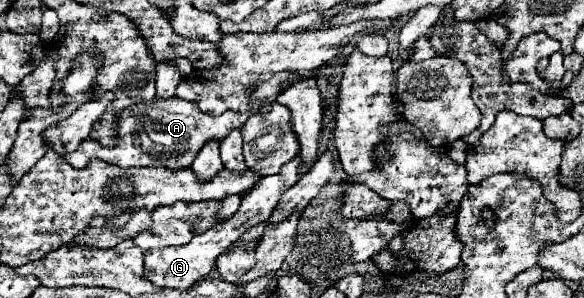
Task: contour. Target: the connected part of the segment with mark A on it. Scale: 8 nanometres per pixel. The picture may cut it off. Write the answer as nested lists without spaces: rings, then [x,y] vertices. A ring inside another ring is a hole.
[[[179,97],[171,99],[151,99],[137,105],[127,107],[119,113],[117,119],[117,135],[115,147],[105,147],[97,139],[85,139],[75,151],[65,153],[63,159],[71,163],[73,167],[85,167],[89,159],[103,159],[107,163],[113,163],[117,167],[189,167],[195,159],[195,155],[201,151],[203,143],[207,139],[223,139],[227,131],[241,127],[249,119],[251,111],[247,113],[235,113],[225,111],[217,117],[207,115],[199,111],[199,107],[193,101],[185,101]]]

